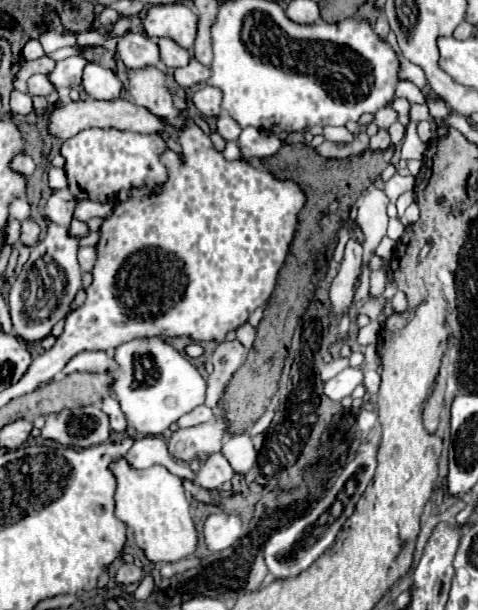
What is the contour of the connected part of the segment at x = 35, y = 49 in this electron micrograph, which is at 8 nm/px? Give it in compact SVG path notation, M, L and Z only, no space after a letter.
M31 39L29 40L23 50L22 50L22 55L23 55L23 58L27 61L30 61L30 60L35 60L37 58L40 58L44 55L44 50L41 46L41 44L39 43L38 40L36 39Z

